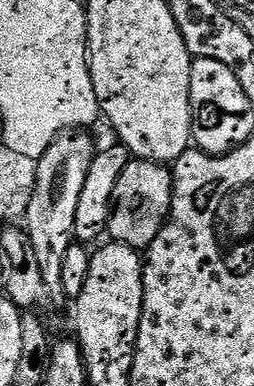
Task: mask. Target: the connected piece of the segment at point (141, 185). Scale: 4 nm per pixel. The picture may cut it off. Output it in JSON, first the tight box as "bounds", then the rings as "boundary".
{"bounds":[108,160,173,251],"boundary":[[[130,160],[119,176],[113,193],[113,209],[109,211],[108,237],[127,244],[131,249],[144,251],[159,236],[173,207],[173,172],[160,162]]]}

